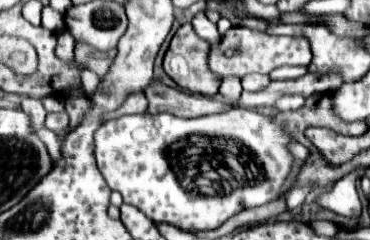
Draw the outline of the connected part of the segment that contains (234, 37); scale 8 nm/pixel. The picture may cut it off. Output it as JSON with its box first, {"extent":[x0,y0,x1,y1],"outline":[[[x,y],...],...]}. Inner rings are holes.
{"extent":[209,28,313,76],"outline":[[[231,28],[221,44],[215,48],[215,52],[211,52],[209,56],[209,66],[213,72],[217,72],[219,76],[247,76],[247,74],[253,74],[253,72],[259,72],[259,74],[269,74],[271,70],[279,68],[279,66],[309,66],[311,64],[311,58],[313,58],[313,52],[311,52],[311,44],[305,36],[269,36],[269,34],[261,34],[259,30],[249,30],[249,28]],[[225,48],[235,48],[235,56],[231,58],[225,58],[223,52]]]}

